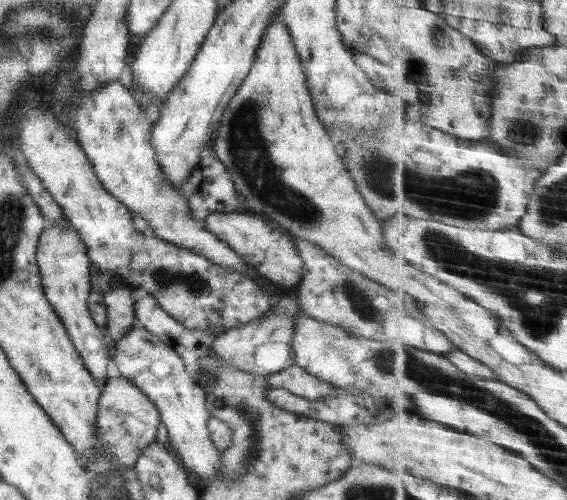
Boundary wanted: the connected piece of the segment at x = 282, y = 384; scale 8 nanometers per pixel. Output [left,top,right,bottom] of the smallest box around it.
[267,363,333,401]

